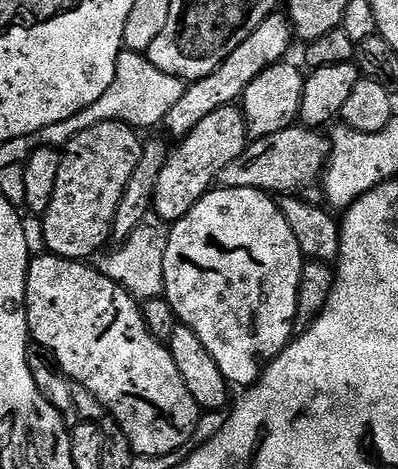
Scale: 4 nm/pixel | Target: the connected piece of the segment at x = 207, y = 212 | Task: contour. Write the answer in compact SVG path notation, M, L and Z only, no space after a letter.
M215 187L207 192L204 198L200 198L200 202L196 202L196 206L192 206L192 210L184 214L184 218L180 218L172 225L168 250L164 254L164 295L172 310L176 310L178 323L188 326L188 330L192 330L192 334L196 334L196 338L204 342L204 350L208 350L208 354L216 358L216 366L220 366L220 374L224 374L227 384L231 386L239 384L239 389L242 390L249 388L262 377L266 365L272 363L289 346L296 332L294 320L298 316L298 295L303 263L304 257L296 242L296 234L292 234L292 226L288 226L288 218L284 218L284 214L278 209L278 200L259 188Z

